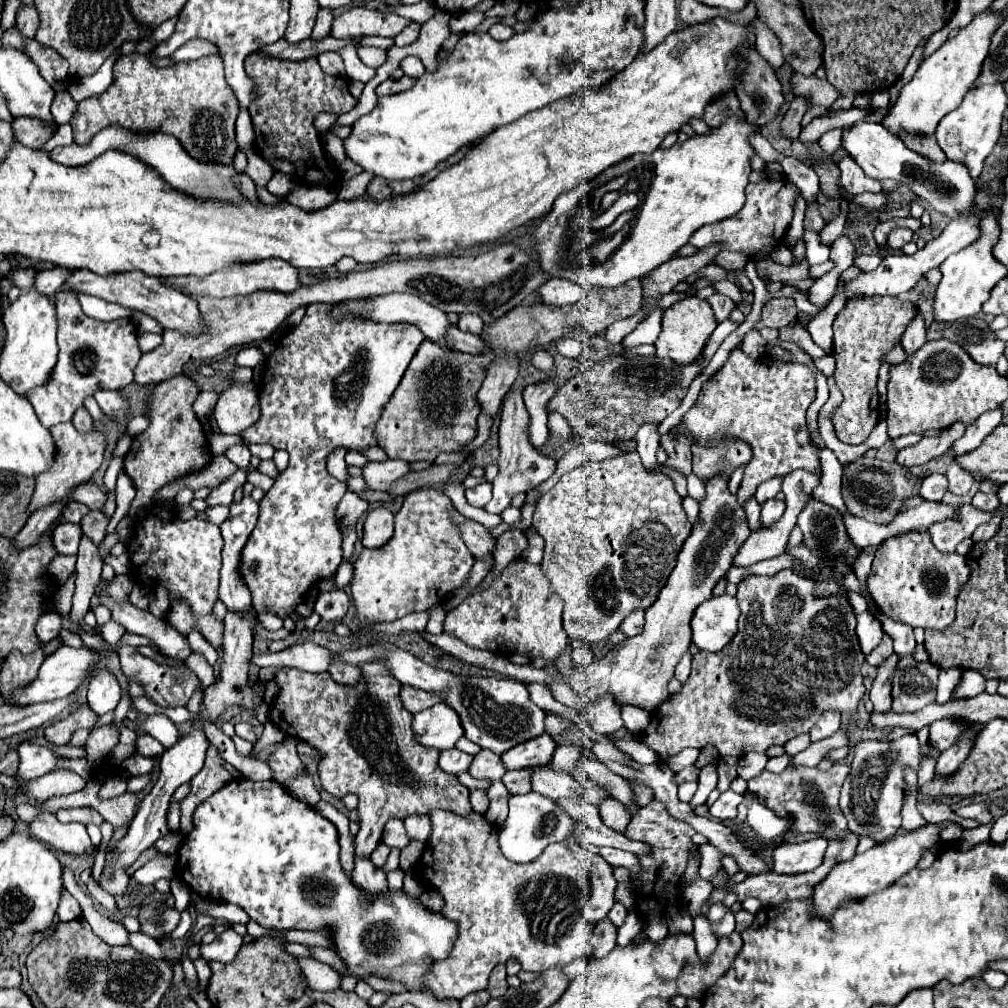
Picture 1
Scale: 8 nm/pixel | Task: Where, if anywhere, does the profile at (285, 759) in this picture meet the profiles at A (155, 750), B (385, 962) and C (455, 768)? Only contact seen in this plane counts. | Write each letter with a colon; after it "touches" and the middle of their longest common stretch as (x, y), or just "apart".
A: apart
B: touches (278, 782)
C: apart

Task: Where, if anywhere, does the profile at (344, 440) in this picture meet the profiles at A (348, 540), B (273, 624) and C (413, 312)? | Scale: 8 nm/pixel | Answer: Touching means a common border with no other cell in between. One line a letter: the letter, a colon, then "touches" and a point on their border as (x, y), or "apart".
A: touches (341, 547)
B: touches (272, 612)
C: touches (377, 321)

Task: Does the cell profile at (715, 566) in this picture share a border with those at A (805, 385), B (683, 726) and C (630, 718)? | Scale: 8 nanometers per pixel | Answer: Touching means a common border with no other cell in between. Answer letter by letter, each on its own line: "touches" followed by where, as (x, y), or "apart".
A: touches (739, 501)
B: touches (661, 704)
C: touches (638, 706)

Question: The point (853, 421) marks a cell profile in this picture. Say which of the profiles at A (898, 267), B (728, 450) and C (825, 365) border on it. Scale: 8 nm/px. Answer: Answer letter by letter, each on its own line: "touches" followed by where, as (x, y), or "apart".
A: touches (872, 296)
B: apart
C: touches (834, 363)

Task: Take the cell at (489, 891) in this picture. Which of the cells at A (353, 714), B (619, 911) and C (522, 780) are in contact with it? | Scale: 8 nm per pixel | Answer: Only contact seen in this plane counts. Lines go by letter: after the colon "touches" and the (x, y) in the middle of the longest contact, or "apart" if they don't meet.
A: touches (449, 811)
B: touches (611, 908)
C: apart

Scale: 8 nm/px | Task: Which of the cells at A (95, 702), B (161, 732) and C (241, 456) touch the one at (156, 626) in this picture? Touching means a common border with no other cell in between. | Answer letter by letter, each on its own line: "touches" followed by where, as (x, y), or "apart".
A: apart
B: apart
C: apart

